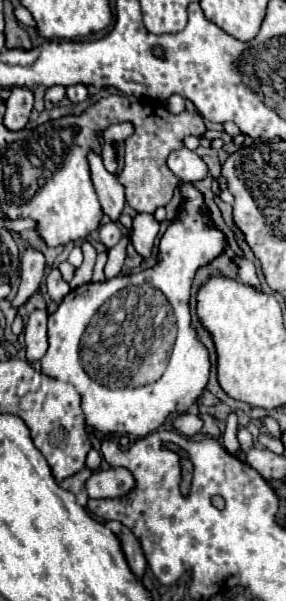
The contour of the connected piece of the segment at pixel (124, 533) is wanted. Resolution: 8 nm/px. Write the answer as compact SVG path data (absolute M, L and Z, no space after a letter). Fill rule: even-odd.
M110 521L110 523L106 523L106 527L112 529L112 533L122 541L122 551L124 551L124 557L126 557L132 573L138 579L142 579L144 571L146 571L146 559L144 559L144 553L140 549L140 543L132 535L132 531L128 527L120 525L118 521Z

